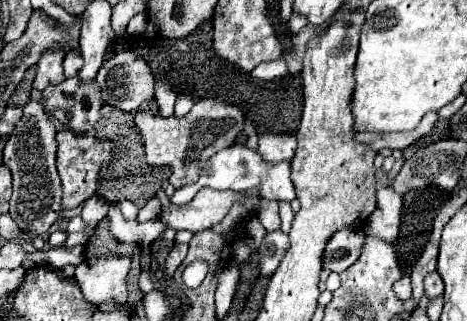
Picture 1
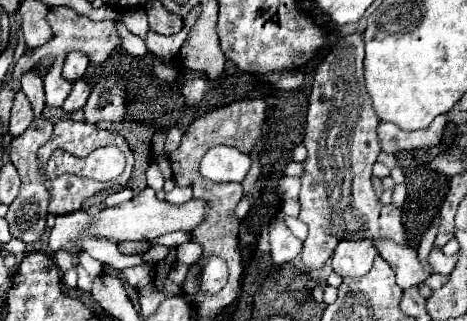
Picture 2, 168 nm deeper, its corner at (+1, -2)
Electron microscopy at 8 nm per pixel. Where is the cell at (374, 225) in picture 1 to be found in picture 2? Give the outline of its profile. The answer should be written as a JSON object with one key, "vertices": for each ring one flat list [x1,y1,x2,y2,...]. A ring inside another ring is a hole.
{"vertices":[[374,241,374,245,378,245,378,253,388,261,392,271,396,273,396,285,402,289,418,287,434,273,428,261,420,263,416,249,398,245,394,241]]}

